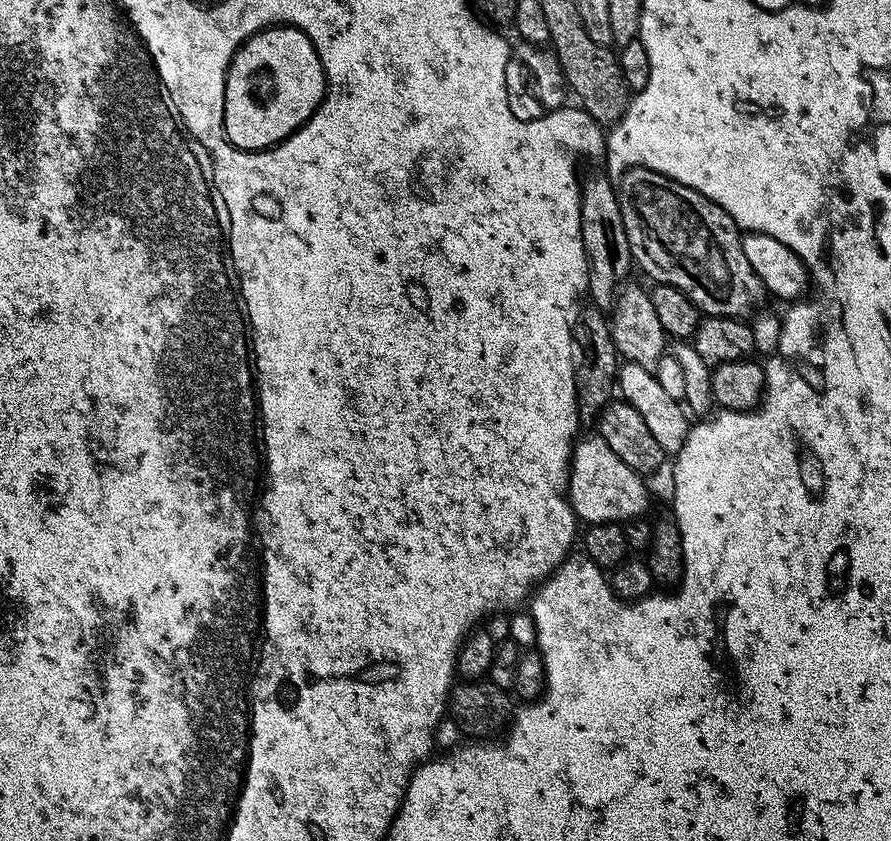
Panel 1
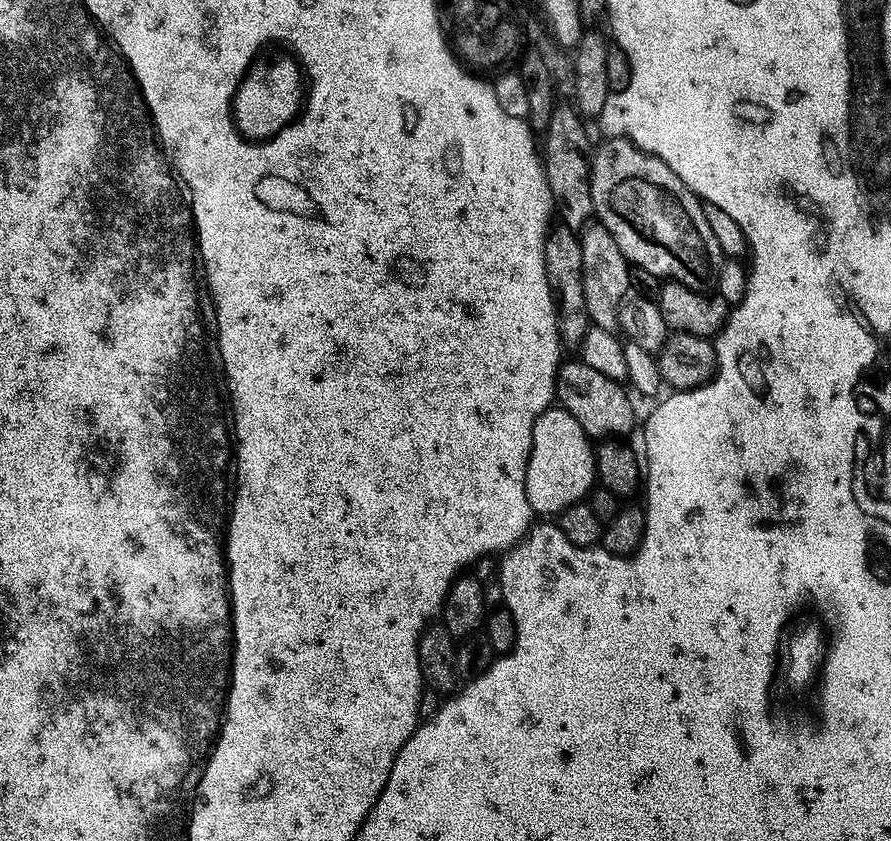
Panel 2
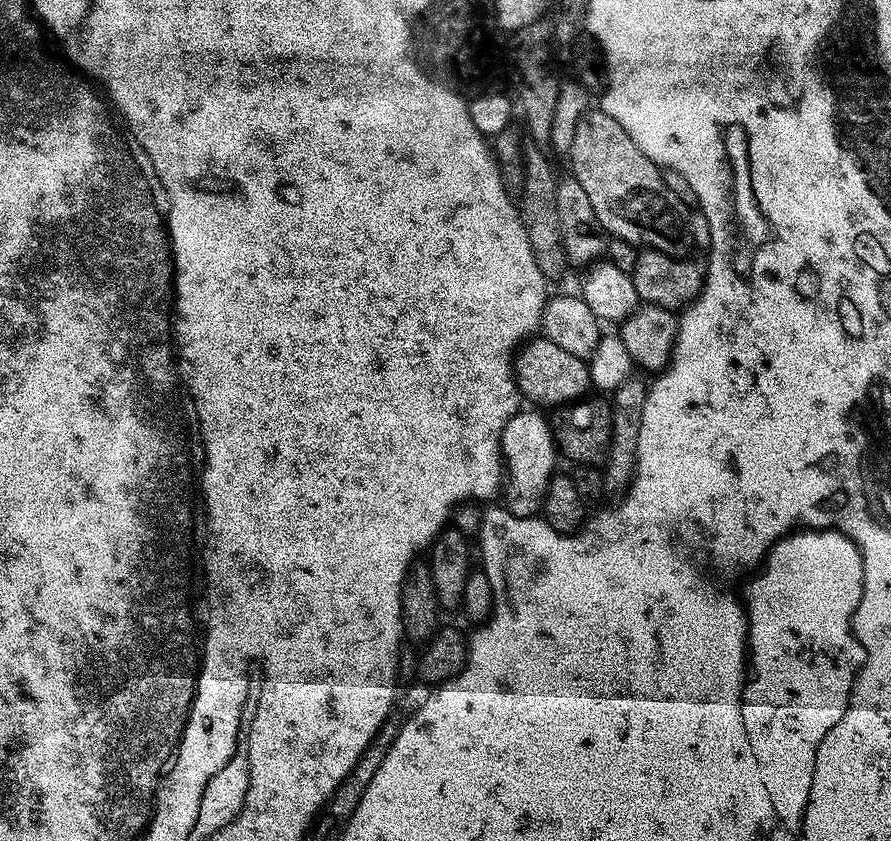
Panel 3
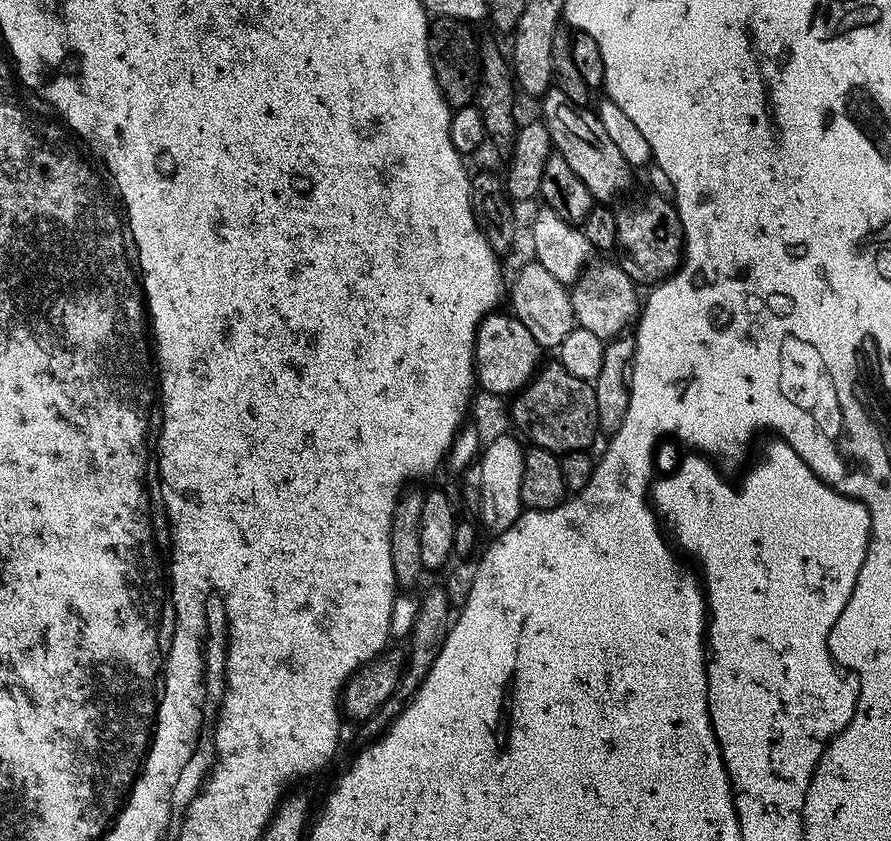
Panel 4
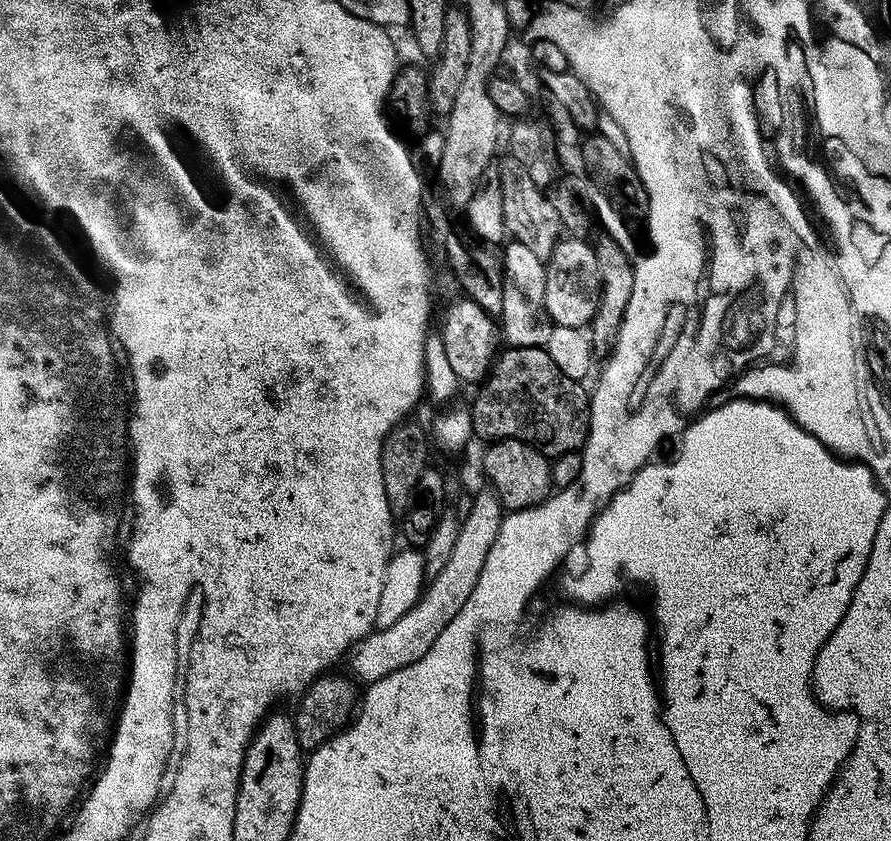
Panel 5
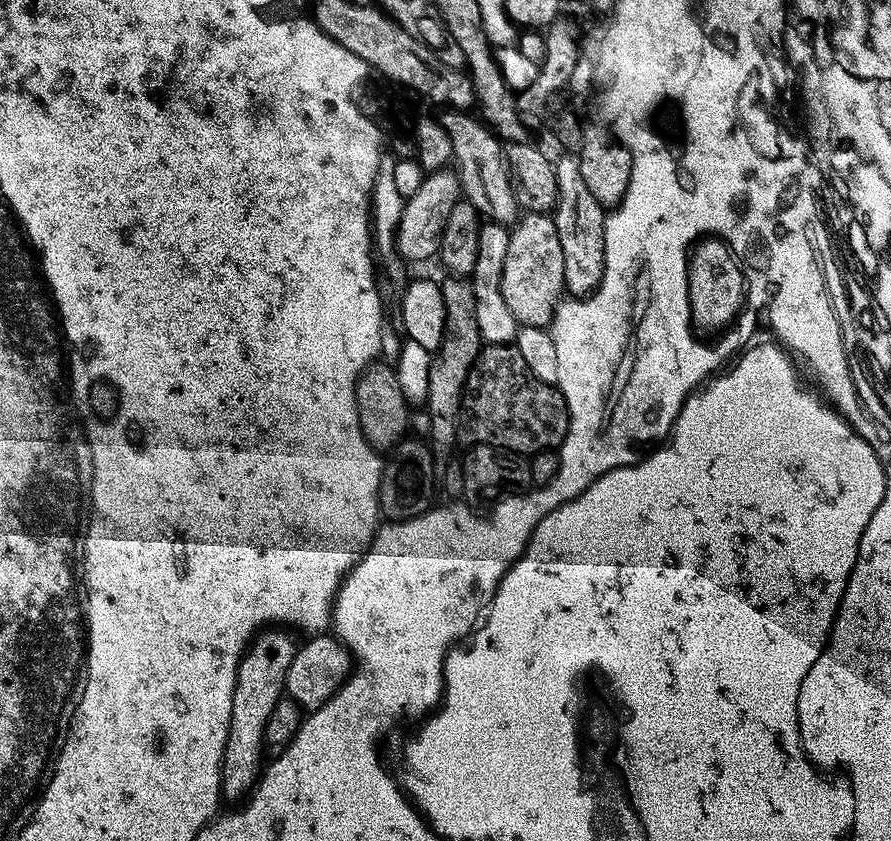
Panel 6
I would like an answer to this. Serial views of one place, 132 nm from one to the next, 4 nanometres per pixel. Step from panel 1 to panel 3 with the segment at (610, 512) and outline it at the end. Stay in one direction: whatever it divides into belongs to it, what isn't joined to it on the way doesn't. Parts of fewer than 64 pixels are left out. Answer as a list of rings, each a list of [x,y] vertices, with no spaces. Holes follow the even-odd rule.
[[[521,410],[515,412],[502,430],[500,451],[504,457],[507,483],[512,483],[508,492],[507,511],[513,516],[536,516],[543,509],[548,484],[557,471],[558,449],[552,439],[549,417],[539,416],[539,411]]]

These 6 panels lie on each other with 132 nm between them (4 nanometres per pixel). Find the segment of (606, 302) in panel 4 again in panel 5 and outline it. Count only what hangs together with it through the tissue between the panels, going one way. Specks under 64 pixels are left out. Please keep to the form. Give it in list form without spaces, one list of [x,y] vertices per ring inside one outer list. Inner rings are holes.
[[[567,237],[558,241],[545,265],[545,288],[542,308],[548,311],[553,325],[583,329],[591,321],[598,307],[602,266],[589,241],[581,237]]]

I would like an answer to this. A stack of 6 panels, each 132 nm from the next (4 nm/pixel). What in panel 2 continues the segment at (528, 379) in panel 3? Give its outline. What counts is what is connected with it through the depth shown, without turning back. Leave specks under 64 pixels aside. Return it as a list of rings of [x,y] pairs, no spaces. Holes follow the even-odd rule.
[[[580,358],[561,363],[560,375],[556,377],[556,400],[578,418],[578,426],[590,438],[624,438],[636,424],[636,412],[632,409],[629,389],[621,381],[608,378],[584,364]]]

